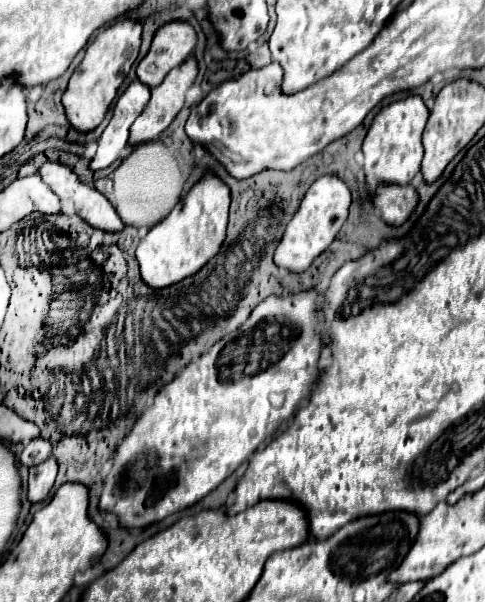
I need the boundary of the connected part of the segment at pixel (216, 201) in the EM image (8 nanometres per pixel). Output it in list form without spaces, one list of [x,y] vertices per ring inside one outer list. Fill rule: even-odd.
[[[206,171],[190,193],[170,211],[166,219],[150,227],[148,235],[136,249],[140,273],[144,283],[150,287],[168,287],[194,275],[204,263],[208,263],[218,251],[226,237],[230,209],[230,187],[212,171]]]

